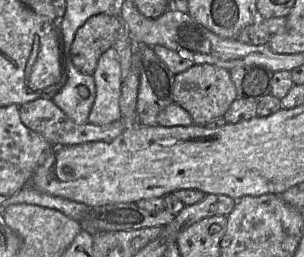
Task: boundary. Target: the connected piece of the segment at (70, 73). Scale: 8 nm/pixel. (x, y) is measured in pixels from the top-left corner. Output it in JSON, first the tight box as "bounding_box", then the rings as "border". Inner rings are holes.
{"bounding_box":[52,59,96,124],"border":[[[65,59],[65,71],[65,84],[52,101],[76,124],[86,124],[96,96],[95,80],[79,72],[71,59]]]}

